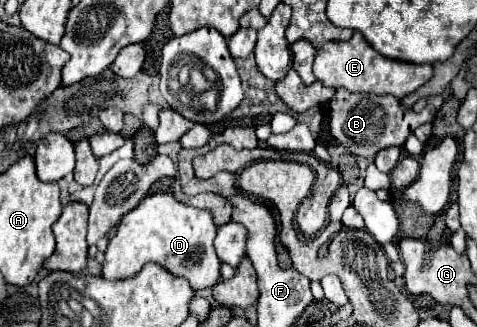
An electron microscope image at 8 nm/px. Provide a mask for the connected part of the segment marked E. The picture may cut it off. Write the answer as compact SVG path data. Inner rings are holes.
M354 33L350 41L342 43L326 43L316 59L314 59L314 75L316 79L334 89L348 89L348 91L360 91L360 93L376 93L376 95L394 95L398 99L414 93L418 87L422 87L432 77L432 65L416 65L416 63L404 63L404 61L392 61L378 51L374 51L362 33Z

